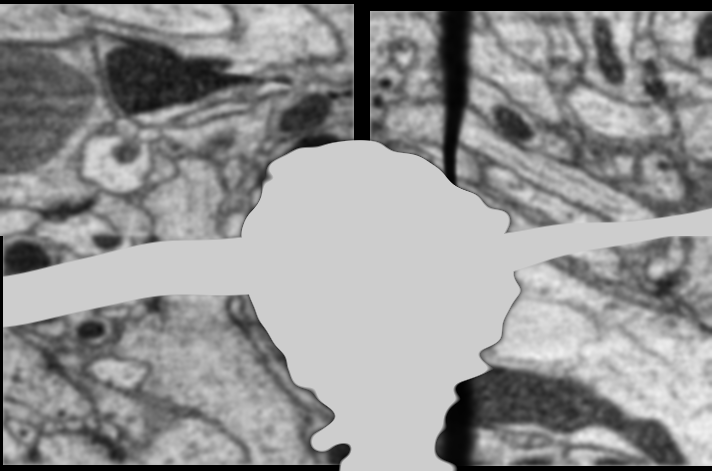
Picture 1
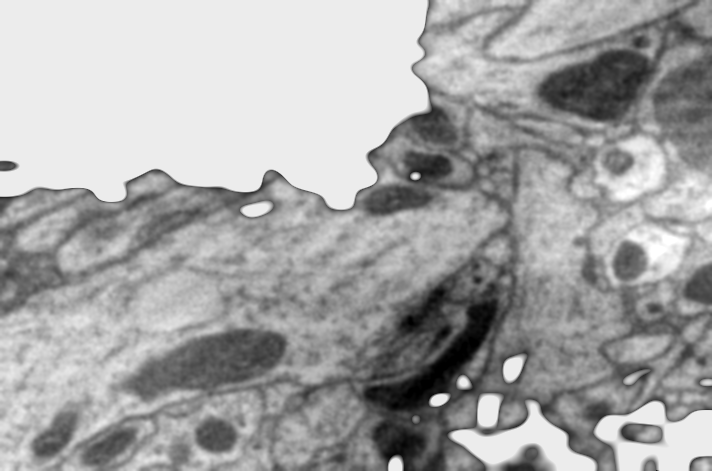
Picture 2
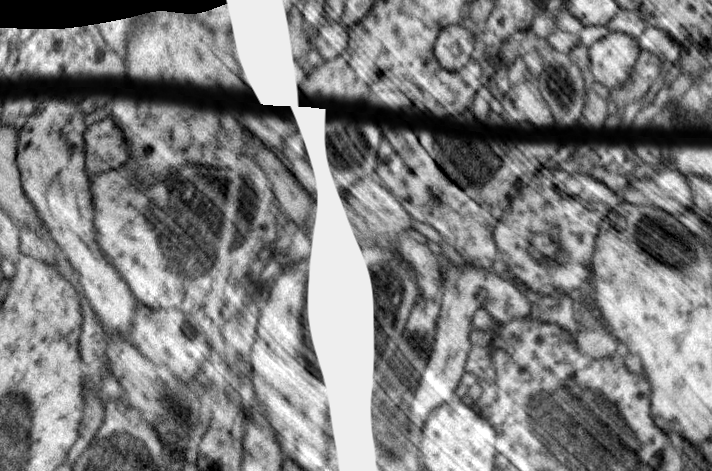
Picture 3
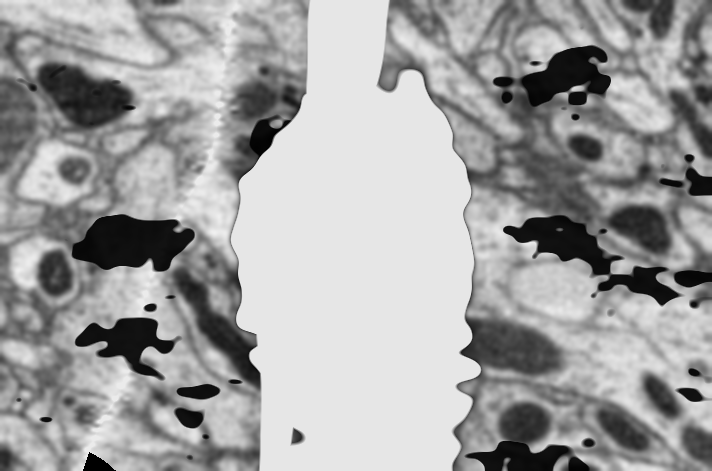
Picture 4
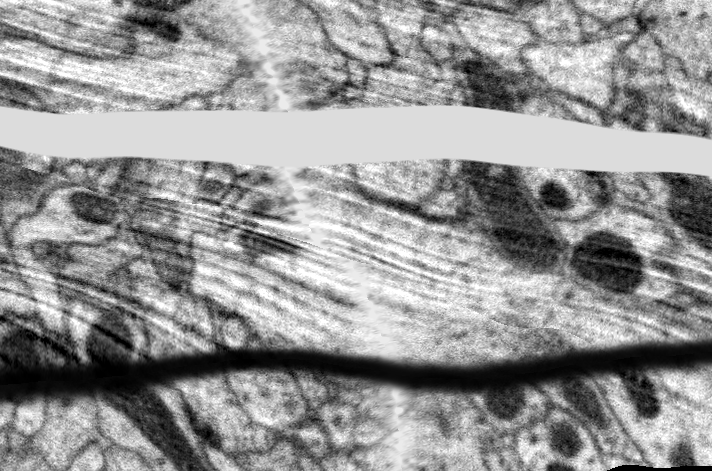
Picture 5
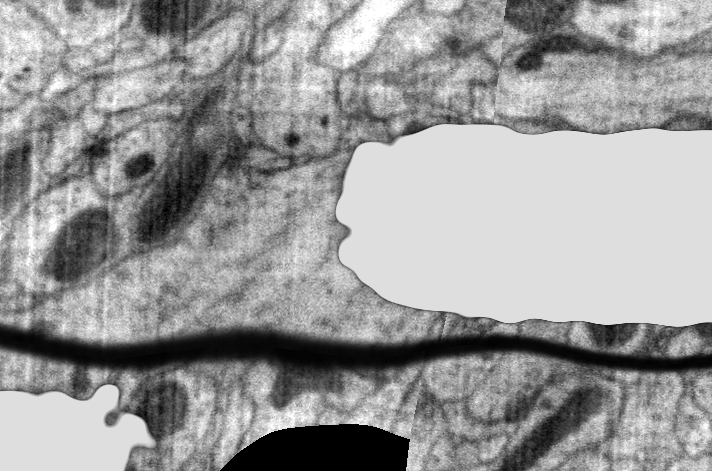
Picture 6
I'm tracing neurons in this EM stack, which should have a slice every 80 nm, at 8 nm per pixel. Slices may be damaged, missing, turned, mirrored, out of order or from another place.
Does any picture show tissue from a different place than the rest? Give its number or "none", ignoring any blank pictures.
3

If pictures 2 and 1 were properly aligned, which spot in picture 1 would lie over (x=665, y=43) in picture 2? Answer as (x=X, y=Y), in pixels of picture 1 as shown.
(x=83, y=41)

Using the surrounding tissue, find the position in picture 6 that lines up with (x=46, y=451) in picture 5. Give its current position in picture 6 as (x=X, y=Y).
(x=675, y=463)

